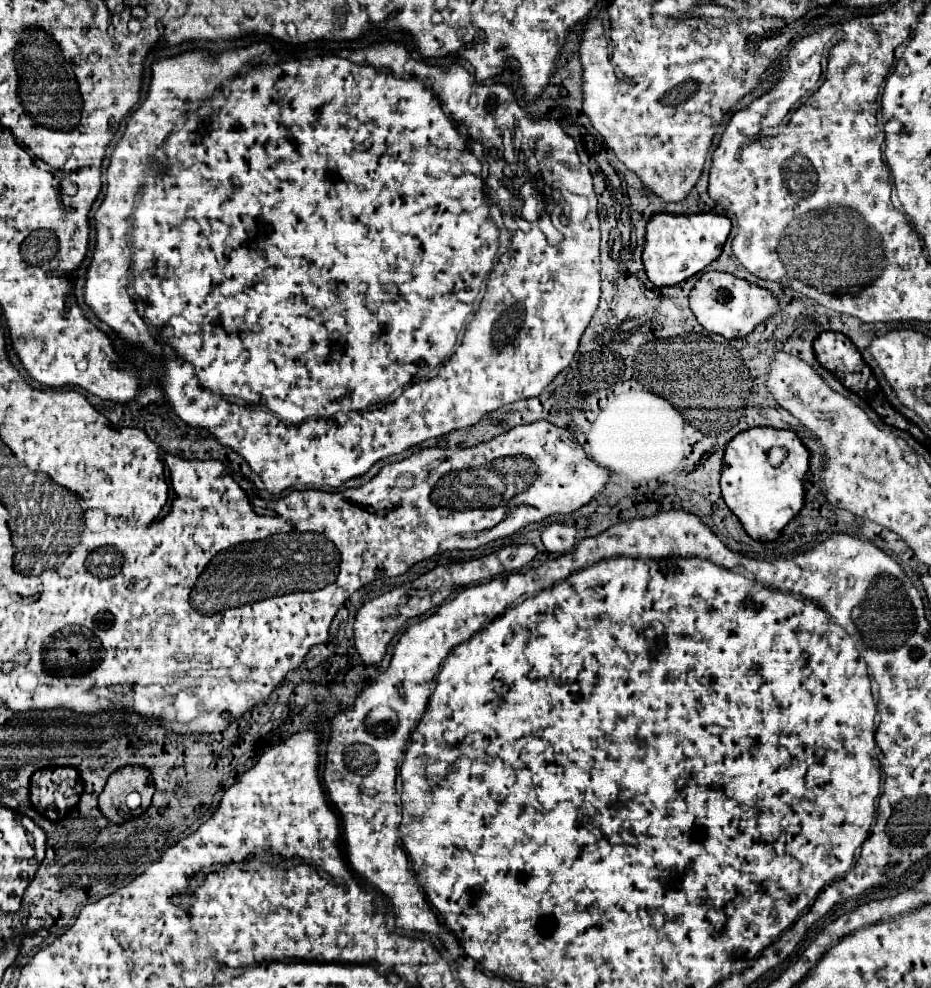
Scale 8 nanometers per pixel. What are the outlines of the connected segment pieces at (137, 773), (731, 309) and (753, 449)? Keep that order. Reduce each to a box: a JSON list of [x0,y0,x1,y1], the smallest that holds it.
[[99,765,155,823],[689,271,779,339],[719,427,809,541]]

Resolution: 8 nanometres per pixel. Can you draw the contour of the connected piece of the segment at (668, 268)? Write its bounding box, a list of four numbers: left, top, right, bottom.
[643,213,731,287]

